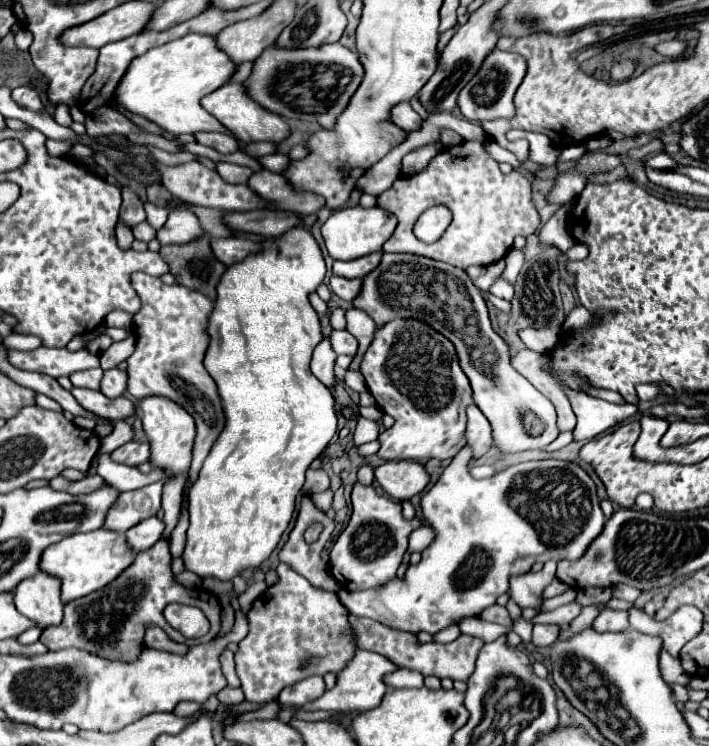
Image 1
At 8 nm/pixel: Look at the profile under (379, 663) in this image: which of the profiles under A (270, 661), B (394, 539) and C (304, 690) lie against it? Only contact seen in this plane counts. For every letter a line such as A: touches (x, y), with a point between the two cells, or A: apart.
A: touches (348, 662)
B: apart
C: touches (313, 700)

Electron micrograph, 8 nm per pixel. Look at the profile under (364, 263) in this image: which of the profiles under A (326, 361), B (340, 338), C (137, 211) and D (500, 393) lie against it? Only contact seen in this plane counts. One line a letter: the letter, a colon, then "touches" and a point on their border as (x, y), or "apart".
A: apart
B: apart
C: apart
D: touches (375, 267)

